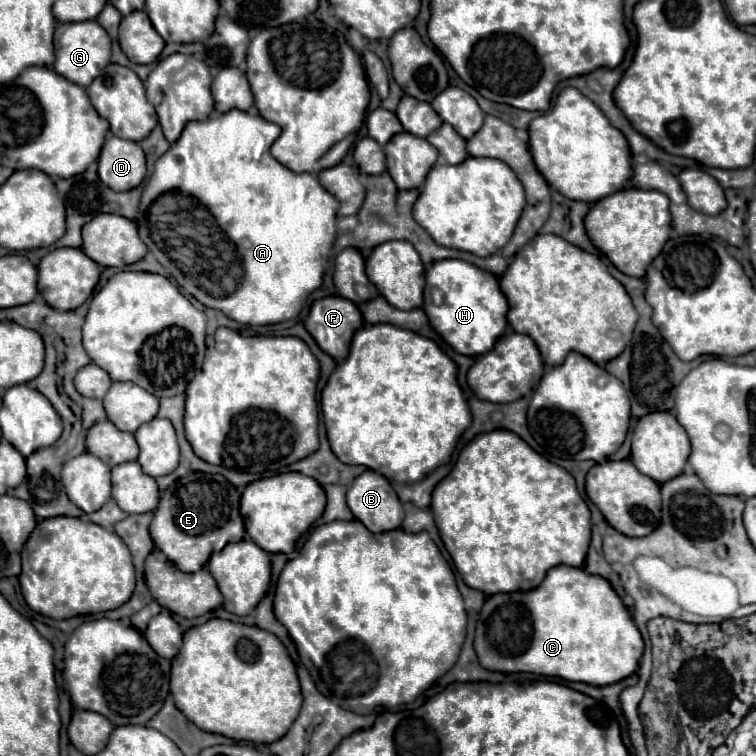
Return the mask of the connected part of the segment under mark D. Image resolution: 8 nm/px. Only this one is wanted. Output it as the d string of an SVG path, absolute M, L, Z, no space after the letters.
M108 136L98 158L100 180L116 192L132 190L146 176L146 158L142 148L118 136Z

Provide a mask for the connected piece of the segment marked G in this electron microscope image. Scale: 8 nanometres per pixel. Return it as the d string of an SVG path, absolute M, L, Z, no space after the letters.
M96 20L86 22L66 22L58 24L54 32L54 46L56 46L56 62L54 70L68 78L78 86L88 86L110 62L110 36Z

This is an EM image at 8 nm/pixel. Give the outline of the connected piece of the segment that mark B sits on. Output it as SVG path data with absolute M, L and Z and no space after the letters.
M362 472L346 494L346 504L354 518L360 520L370 532L396 530L402 524L404 508L390 482L374 472Z

